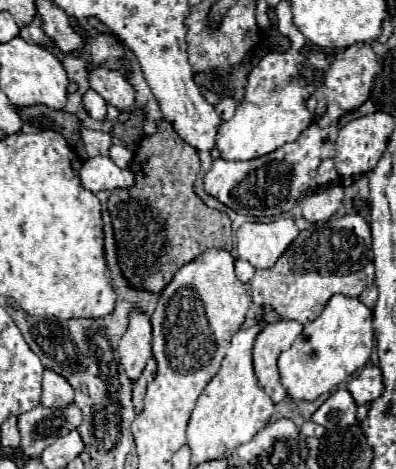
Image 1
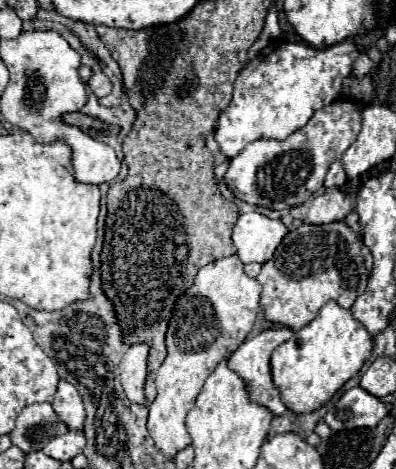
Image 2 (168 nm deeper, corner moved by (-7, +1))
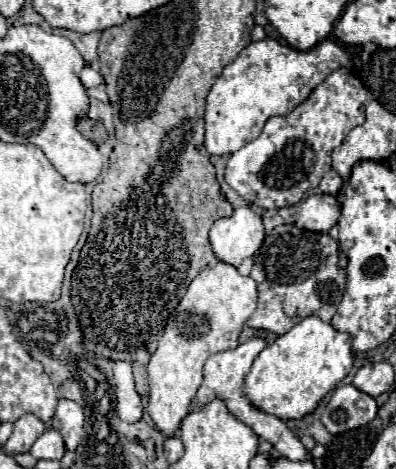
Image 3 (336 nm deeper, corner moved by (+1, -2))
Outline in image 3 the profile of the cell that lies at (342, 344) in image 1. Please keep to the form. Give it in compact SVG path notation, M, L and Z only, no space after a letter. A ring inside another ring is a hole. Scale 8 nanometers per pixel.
M308 316L256 356L244 378L242 392L254 408L266 414L278 416L280 420L302 418L350 372L352 360L350 336L334 330L330 322L322 322L318 316Z

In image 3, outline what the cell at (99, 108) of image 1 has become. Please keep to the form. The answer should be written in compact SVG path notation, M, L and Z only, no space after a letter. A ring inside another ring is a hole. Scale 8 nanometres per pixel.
M86 64L86 66L82 68L82 72L80 72L80 80L82 80L82 84L84 84L86 88L92 88L92 86L98 86L98 84L102 82L102 76L100 76L98 70L94 70L90 64Z

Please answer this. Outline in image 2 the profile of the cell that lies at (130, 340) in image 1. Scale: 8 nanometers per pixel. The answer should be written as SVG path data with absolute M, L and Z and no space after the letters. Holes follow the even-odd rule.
M148 343L132 345L120 361L120 379L122 379L124 391L126 391L130 401L136 401L142 405L146 405L146 401L144 401L144 379L146 379L148 353L150 353Z

